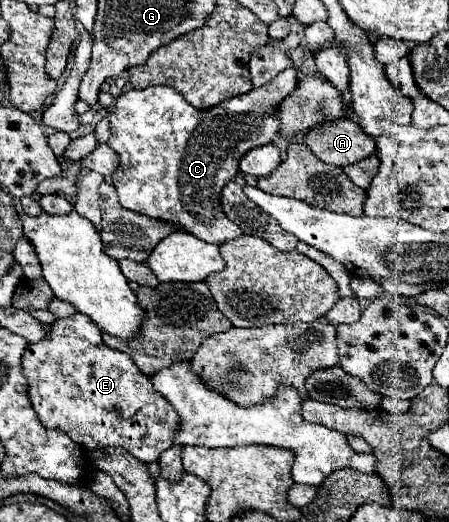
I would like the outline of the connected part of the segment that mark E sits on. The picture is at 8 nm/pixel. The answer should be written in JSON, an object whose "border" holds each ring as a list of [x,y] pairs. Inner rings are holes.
{"border":[[[80,312],[64,320],[56,320],[44,340],[28,344],[22,356],[22,372],[28,380],[28,396],[32,398],[30,402],[40,422],[46,428],[62,430],[86,450],[96,450],[102,446],[122,446],[140,462],[148,464],[152,460],[158,460],[160,454],[170,448],[170,444],[166,442],[176,436],[176,424],[180,424],[180,418],[176,416],[168,400],[164,400],[164,396],[154,390],[150,378],[136,368],[130,356],[108,348],[102,342],[96,324],[92,324],[92,320],[88,320],[88,316]]]}

